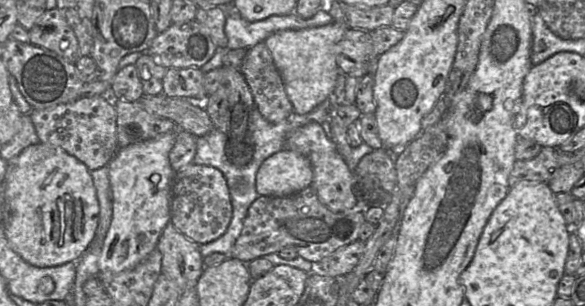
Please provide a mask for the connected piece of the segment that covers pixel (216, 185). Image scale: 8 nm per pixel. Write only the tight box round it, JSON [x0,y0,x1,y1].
[171,164,233,244]

